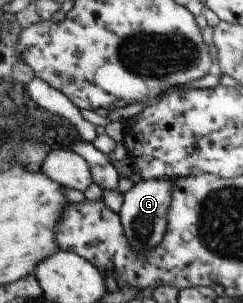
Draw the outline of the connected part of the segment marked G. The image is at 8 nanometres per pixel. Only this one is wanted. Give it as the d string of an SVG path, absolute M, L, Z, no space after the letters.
M173 178L142 179L123 194L124 200L119 211L121 227L136 254L147 254L163 242L165 232L168 231L174 186Z

